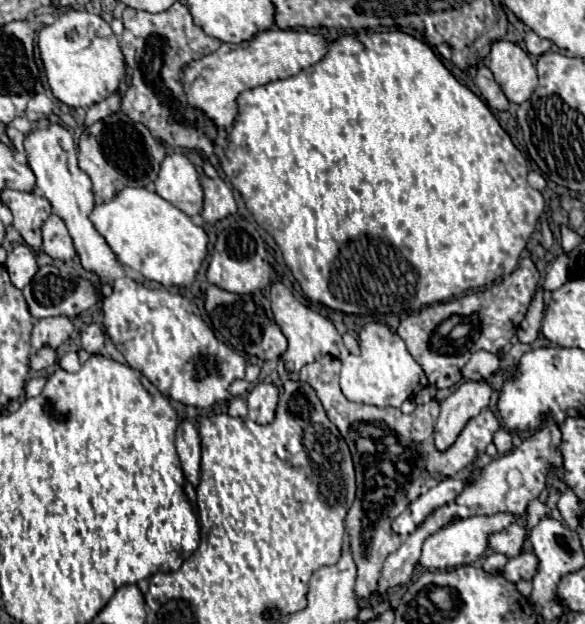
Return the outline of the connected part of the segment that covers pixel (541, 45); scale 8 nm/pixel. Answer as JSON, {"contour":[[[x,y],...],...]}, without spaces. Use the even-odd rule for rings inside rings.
{"contour":[[[528,31],[528,33],[526,33],[524,43],[526,43],[528,53],[532,53],[532,55],[536,55],[536,57],[552,49],[552,43],[550,43],[550,41],[546,41],[546,39],[540,39],[534,31]]]}

